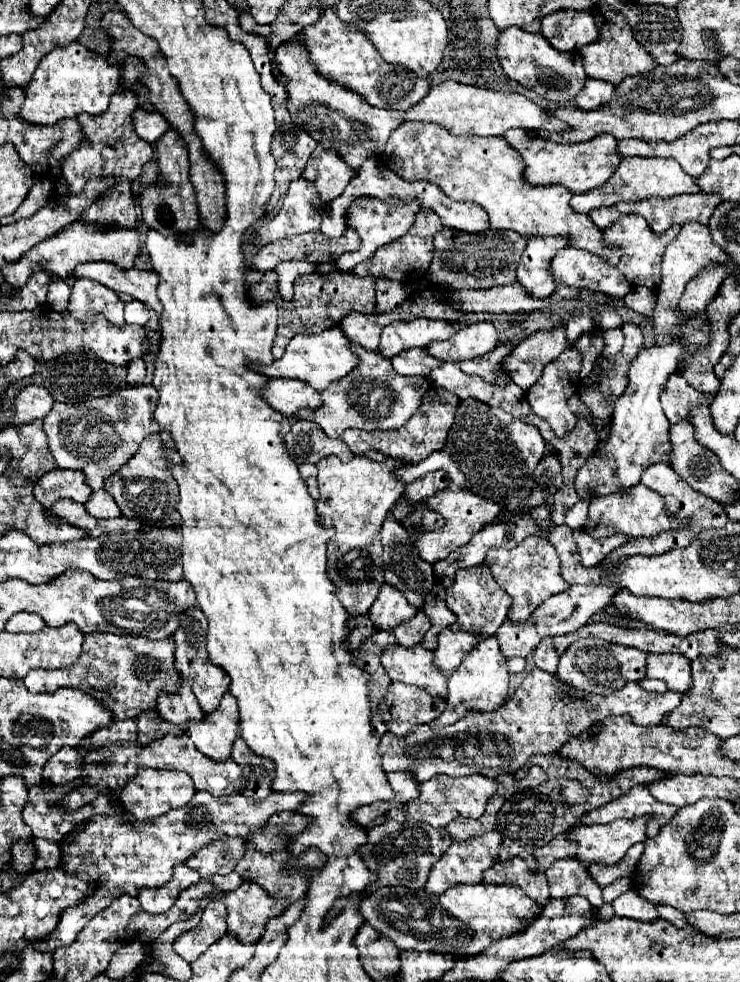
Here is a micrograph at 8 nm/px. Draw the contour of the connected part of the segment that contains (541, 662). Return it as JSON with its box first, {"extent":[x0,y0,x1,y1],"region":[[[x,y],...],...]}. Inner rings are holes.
{"extent":[534,639,560,673],"region":[[[544,639],[534,649],[534,663],[536,663],[538,669],[546,669],[548,673],[554,673],[556,665],[558,665],[558,659],[560,659],[560,655],[558,655],[552,639]]]}

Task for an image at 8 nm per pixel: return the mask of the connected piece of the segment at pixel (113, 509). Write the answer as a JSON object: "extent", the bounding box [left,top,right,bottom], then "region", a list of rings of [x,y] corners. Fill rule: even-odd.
{"extent":[84,489,120,519],"region":[[[104,489],[96,491],[90,495],[90,499],[84,503],[86,511],[98,519],[110,519],[110,517],[118,517],[120,509],[114,503],[114,499],[110,497],[110,493],[106,493]]]}

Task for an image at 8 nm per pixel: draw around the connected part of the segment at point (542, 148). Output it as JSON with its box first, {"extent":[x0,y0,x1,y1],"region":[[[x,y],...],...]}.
{"extent":[504,127,620,193],"region":[[[514,127],[504,133],[504,139],[508,141],[508,145],[512,149],[516,149],[522,155],[522,159],[526,163],[524,179],[526,179],[526,183],[530,183],[534,187],[564,185],[570,193],[586,193],[586,191],[602,187],[612,177],[612,173],[616,171],[616,167],[620,163],[620,157],[616,153],[618,141],[610,133],[596,135],[594,139],[584,141],[584,143],[564,145],[564,143],[554,143],[550,139],[536,137],[532,131]]]}

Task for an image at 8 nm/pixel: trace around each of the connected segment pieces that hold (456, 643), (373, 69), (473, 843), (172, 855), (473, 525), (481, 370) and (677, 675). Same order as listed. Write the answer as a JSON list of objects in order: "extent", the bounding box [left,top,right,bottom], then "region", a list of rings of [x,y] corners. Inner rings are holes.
[{"extent":[434,629,478,677],"region":[[[444,629],[440,631],[438,647],[434,649],[434,665],[442,675],[450,677],[454,673],[454,667],[458,667],[458,663],[462,661],[462,655],[466,655],[466,651],[470,651],[470,647],[474,645],[478,645],[476,635]]]},{"extent":[304,9,430,111],"region":[[[326,9],[318,23],[312,27],[304,27],[304,47],[310,51],[310,59],[316,63],[316,69],[320,75],[342,83],[348,89],[354,89],[358,95],[362,95],[372,107],[380,109],[396,109],[406,111],[412,105],[416,105],[428,91],[430,91],[430,79],[418,77],[414,71],[404,67],[390,67],[374,45],[366,41],[366,37],[356,29],[342,29],[350,27],[348,23],[340,21],[334,9]]]},{"extent":[424,831,500,895],"region":[[[488,831],[478,837],[468,837],[464,841],[452,841],[452,845],[446,849],[442,859],[438,859],[428,875],[428,883],[424,887],[426,893],[440,895],[448,887],[456,883],[480,883],[482,881],[482,871],[486,867],[492,867],[498,857],[498,843],[500,843],[500,833],[498,831]]]},{"extent":[42,791,306,951],"region":[[[198,791],[186,807],[170,809],[158,819],[140,821],[126,811],[114,817],[90,819],[90,827],[86,827],[86,831],[82,831],[82,835],[78,835],[74,843],[64,845],[62,853],[66,855],[62,855],[62,865],[72,873],[84,875],[82,879],[96,885],[96,891],[84,903],[62,913],[54,935],[50,935],[50,939],[46,939],[46,945],[42,943],[42,947],[50,947],[50,951],[54,951],[56,947],[70,945],[76,939],[78,931],[82,931],[82,927],[92,917],[110,905],[110,897],[118,897],[122,893],[138,895],[138,889],[142,887],[162,887],[170,879],[172,867],[184,863],[206,843],[218,837],[246,837],[248,831],[252,831],[254,827],[262,827],[266,819],[270,819],[270,815],[274,815],[276,811],[298,809],[304,799],[306,793],[298,791],[272,791],[262,801],[250,799],[242,793],[214,797],[208,791]]]},{"extent":[408,489,502,563],"region":[[[460,489],[438,491],[436,495],[426,497],[424,505],[444,517],[444,527],[440,527],[440,529],[434,529],[434,531],[412,529],[412,531],[408,531],[410,539],[414,543],[414,549],[428,563],[436,563],[436,561],[444,559],[446,555],[450,555],[452,551],[456,551],[458,547],[466,545],[474,533],[478,533],[482,527],[492,523],[496,519],[496,515],[502,511],[502,505],[498,505],[490,499],[482,499],[478,495],[472,495],[470,491],[460,491]]]},{"extent":[458,342,514,385],"region":[[[509,342],[496,347],[484,357],[478,357],[474,361],[458,361],[458,367],[468,373],[468,375],[480,375],[486,383],[496,383],[496,385],[506,385],[510,381],[510,377],[506,375],[506,371],[502,370],[502,362],[504,358],[514,349]]]},{"extent":[646,653,690,693],"region":[[[648,653],[646,677],[662,679],[670,691],[686,693],[690,689],[690,661],[678,653]]]}]

